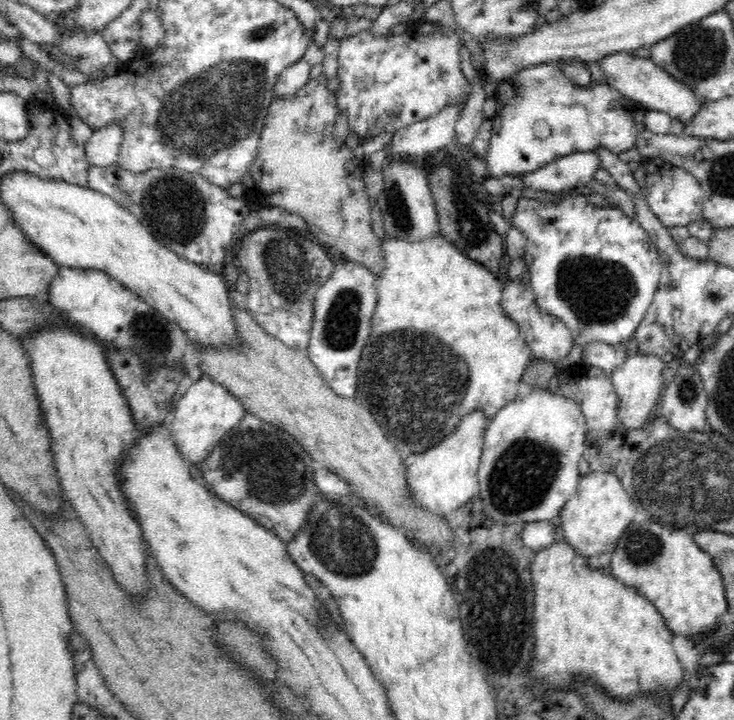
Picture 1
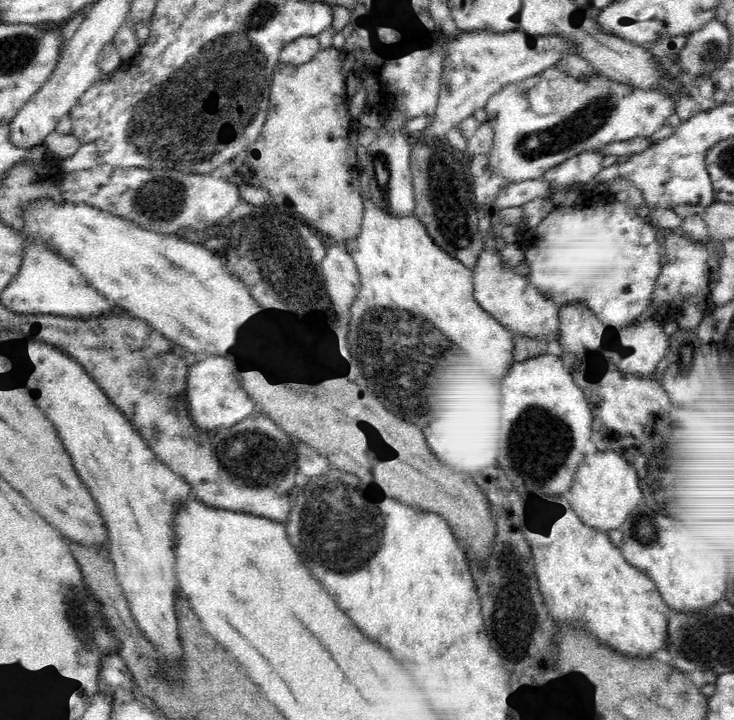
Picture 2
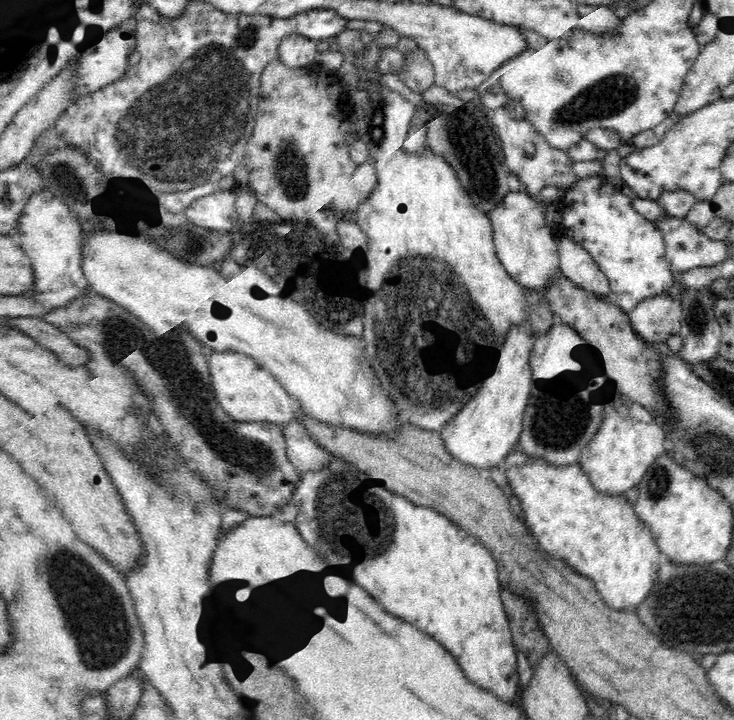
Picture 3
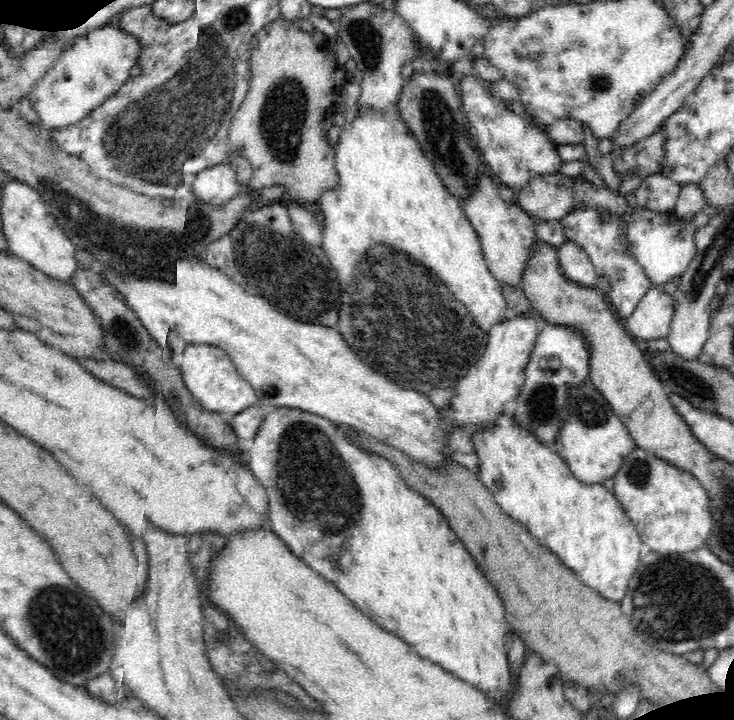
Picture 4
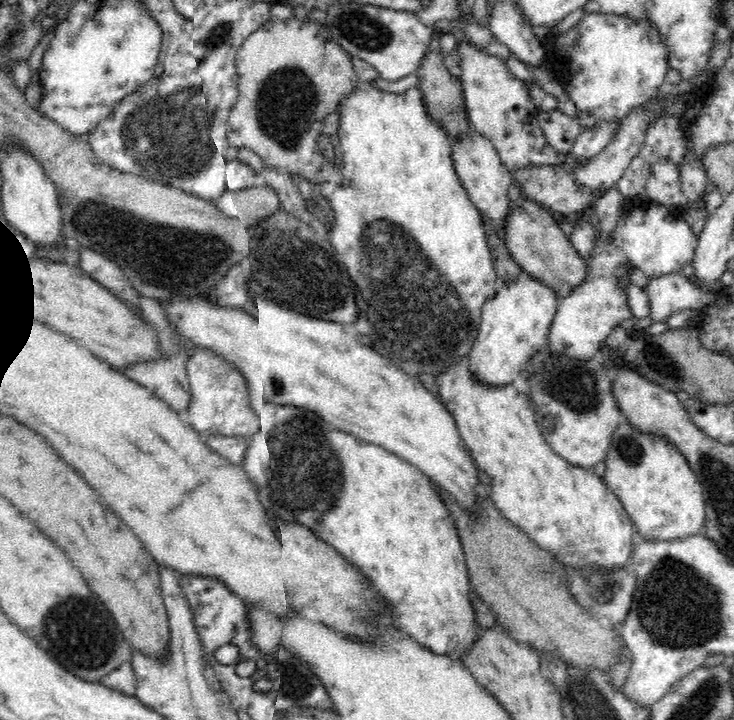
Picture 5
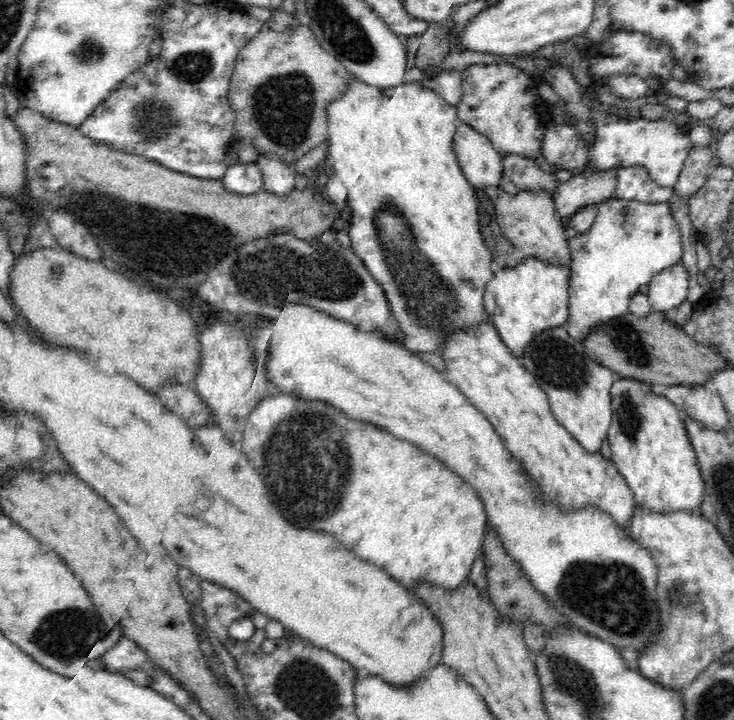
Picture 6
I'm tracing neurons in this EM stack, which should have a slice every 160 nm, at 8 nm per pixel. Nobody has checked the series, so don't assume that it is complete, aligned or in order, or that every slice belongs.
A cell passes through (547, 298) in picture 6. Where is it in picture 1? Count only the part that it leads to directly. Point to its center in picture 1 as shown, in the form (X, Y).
(443, 478)

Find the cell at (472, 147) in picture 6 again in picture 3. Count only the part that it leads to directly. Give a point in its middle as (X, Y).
(527, 248)

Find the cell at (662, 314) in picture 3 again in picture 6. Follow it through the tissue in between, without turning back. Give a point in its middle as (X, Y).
(668, 290)

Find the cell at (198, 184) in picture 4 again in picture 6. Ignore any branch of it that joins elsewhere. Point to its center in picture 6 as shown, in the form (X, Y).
(243, 180)

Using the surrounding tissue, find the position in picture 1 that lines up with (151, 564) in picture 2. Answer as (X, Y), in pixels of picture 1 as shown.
(144, 564)

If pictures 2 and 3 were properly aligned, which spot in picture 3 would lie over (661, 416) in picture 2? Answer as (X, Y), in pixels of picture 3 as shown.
(680, 395)

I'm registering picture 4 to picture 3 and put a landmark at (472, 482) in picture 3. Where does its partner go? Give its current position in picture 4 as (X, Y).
(459, 476)

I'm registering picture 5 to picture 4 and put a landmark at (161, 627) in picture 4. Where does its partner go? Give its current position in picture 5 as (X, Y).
(167, 652)

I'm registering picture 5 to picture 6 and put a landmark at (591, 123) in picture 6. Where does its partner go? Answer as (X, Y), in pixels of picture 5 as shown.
(579, 116)

